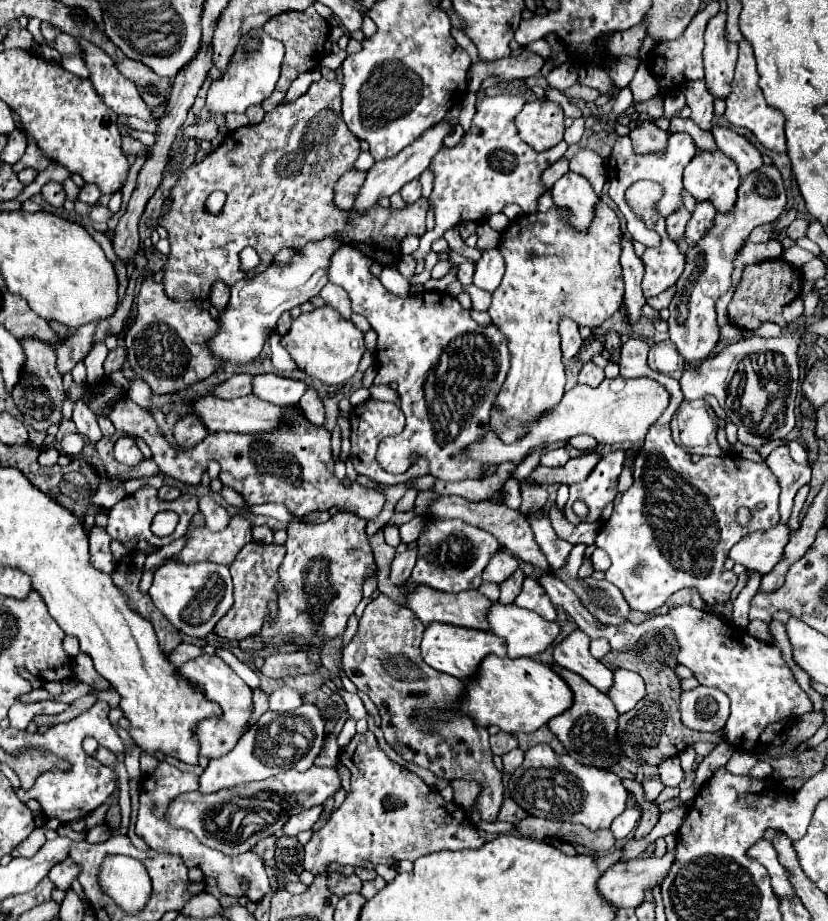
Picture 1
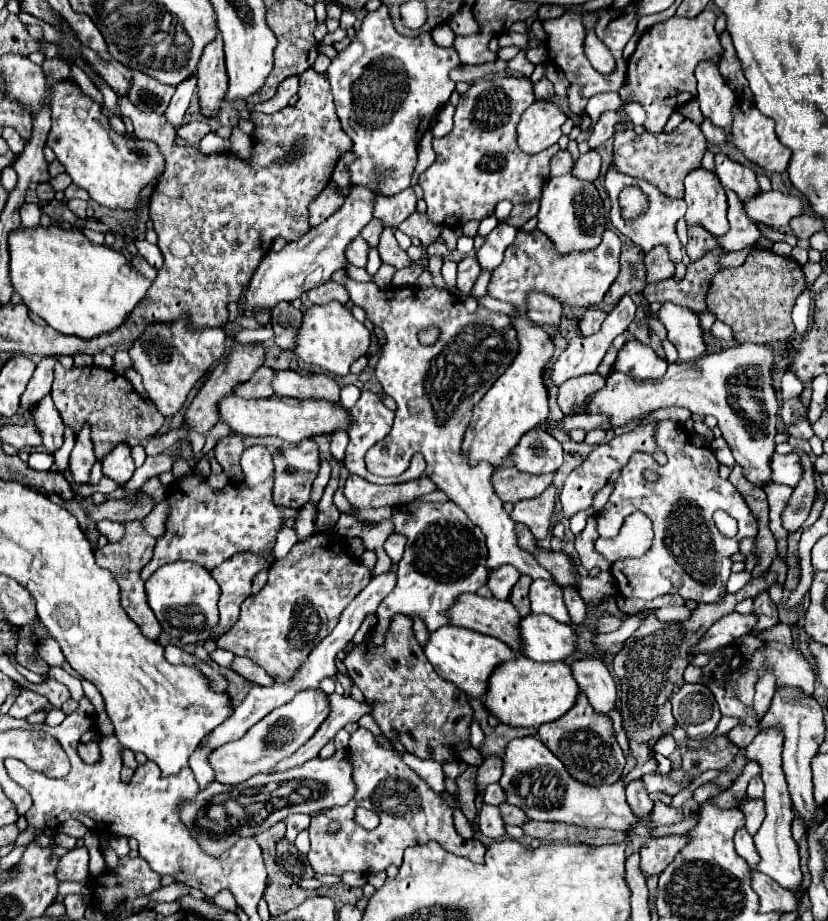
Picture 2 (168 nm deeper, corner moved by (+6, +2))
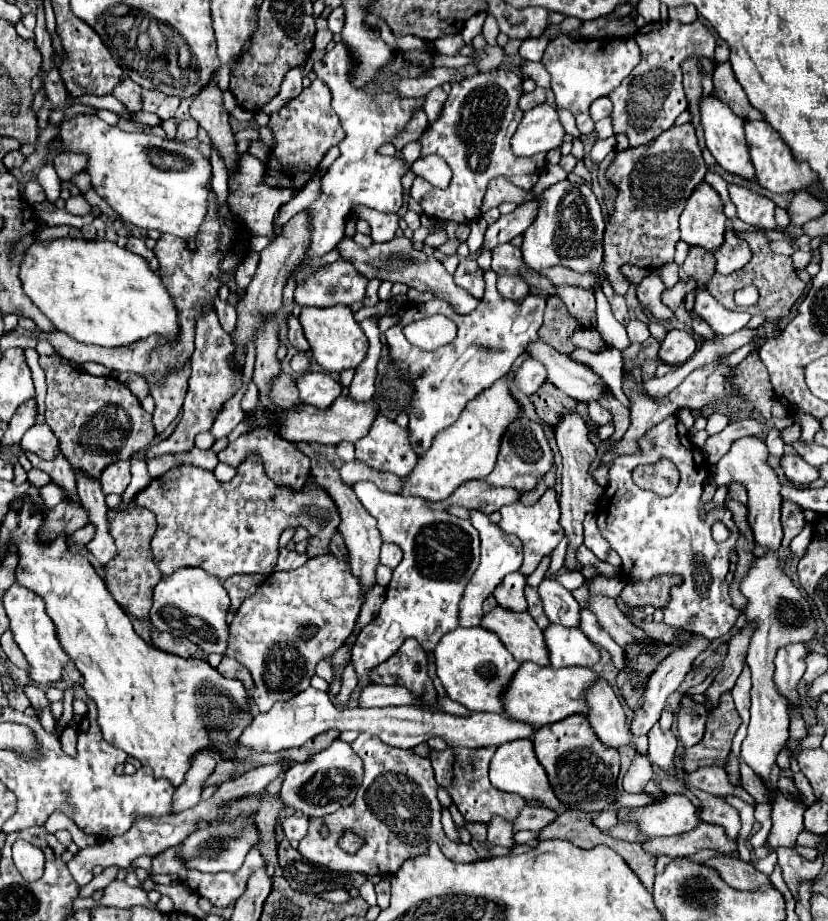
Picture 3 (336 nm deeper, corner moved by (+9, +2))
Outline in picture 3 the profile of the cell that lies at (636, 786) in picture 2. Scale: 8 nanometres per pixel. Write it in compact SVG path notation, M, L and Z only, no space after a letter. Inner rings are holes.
M635 755L635 759L631 761L631 767L623 779L623 789L627 793L639 793L643 791L643 787L647 785L647 781L653 777L653 769L651 763L645 755Z

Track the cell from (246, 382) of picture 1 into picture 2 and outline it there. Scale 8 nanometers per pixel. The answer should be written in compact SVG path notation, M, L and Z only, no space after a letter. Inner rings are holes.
M260 367L254 377L234 389L234 395L250 399L250 397L270 397L272 395L272 369Z

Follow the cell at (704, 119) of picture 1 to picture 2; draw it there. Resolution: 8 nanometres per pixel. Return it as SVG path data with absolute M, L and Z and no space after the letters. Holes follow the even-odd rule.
M684 119L684 123L672 133L634 133L632 129L618 131L614 135L614 163L622 173L628 173L638 179L646 179L658 185L671 198L683 198L684 177L700 167L702 155L706 151L706 137L698 123L692 119Z

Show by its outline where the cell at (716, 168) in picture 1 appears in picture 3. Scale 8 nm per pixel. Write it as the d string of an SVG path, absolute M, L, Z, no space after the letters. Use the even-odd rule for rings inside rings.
M701 183L681 213L681 239L691 247L701 247L715 253L725 239L725 221L727 217L723 215L719 193L709 183Z

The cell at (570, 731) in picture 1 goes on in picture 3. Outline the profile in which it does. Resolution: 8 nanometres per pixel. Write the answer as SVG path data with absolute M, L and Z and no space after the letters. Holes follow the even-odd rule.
M571 715L553 725L539 727L533 737L535 757L551 779L551 789L567 809L579 809L583 813L605 811L617 799L617 775L619 775L619 751L607 749L599 743L599 737L591 731L587 717Z

